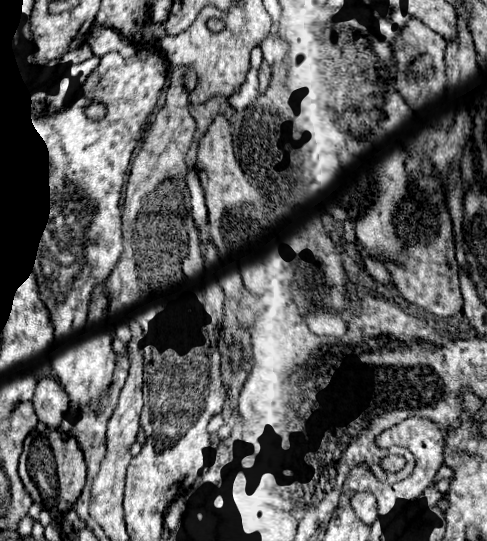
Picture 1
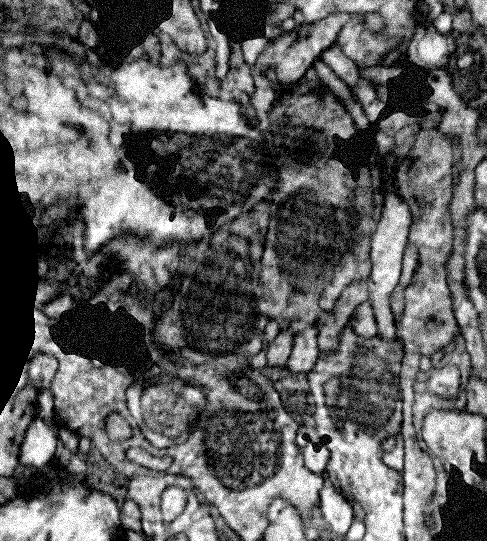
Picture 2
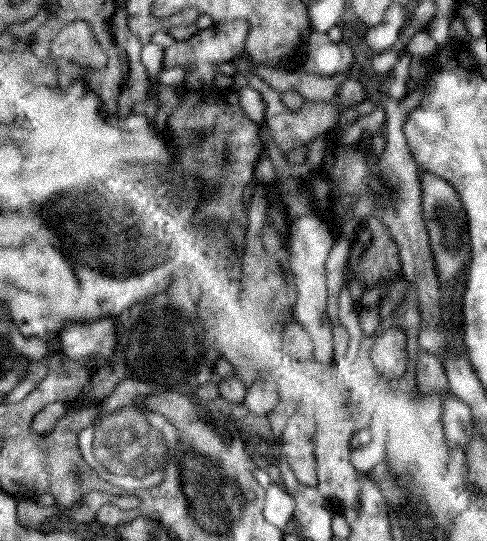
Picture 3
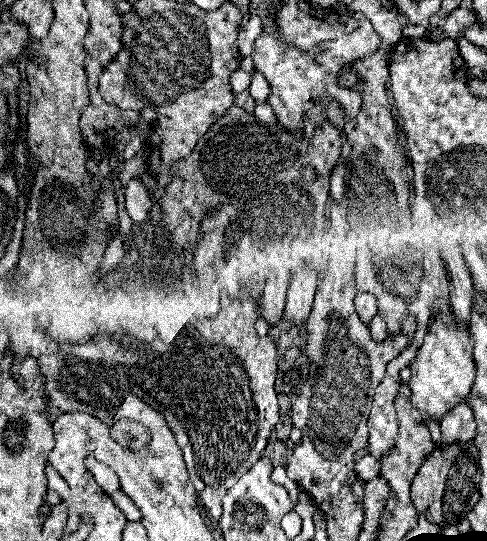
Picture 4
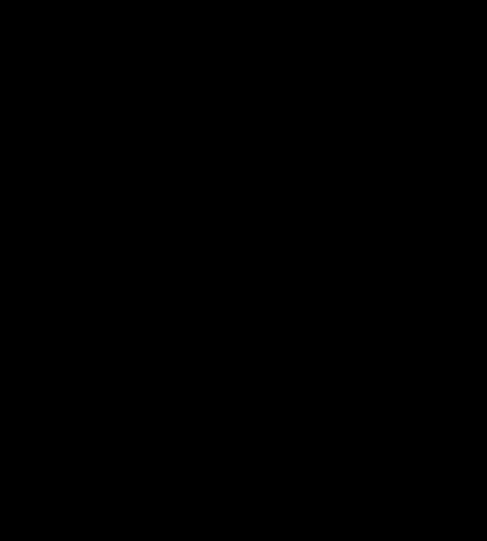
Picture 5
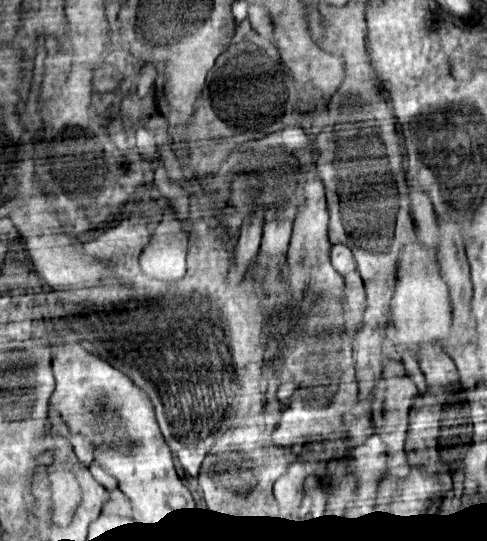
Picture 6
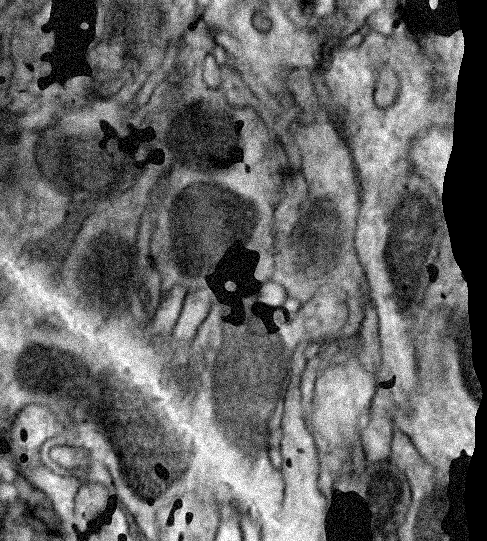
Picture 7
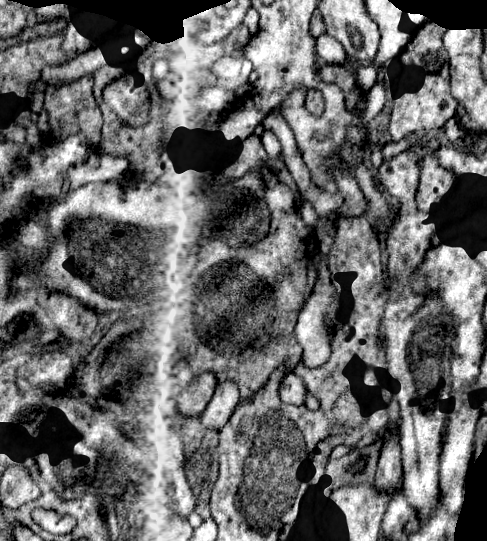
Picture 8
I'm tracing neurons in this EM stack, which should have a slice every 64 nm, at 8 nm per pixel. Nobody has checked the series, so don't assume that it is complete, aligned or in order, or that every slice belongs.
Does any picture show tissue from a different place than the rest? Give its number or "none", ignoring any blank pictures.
none

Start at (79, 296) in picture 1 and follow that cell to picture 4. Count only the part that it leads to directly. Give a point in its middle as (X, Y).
(465, 146)

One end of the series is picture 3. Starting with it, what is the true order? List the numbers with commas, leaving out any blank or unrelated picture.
3, 2, 8, 7, 1, 4, 6

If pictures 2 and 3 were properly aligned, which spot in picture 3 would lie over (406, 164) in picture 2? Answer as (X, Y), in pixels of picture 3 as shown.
(309, 176)

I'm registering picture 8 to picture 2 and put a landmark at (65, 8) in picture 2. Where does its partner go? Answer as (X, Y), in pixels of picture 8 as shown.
(10, 78)

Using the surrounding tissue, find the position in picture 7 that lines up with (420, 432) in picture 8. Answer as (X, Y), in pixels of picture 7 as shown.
(395, 330)

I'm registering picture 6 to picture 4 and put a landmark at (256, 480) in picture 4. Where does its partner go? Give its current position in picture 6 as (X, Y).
(240, 443)

